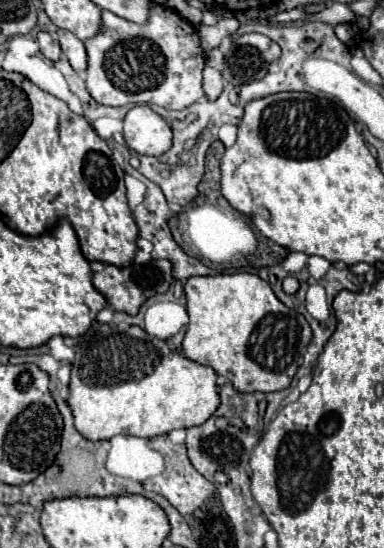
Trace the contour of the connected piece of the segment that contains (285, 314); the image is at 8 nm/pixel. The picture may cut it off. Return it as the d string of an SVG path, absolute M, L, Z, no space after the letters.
M250 272L240 274L220 274L220 276L192 276L184 284L186 310L190 316L186 336L182 342L182 352L204 366L216 370L216 374L228 378L232 386L242 392L278 392L290 386L308 342L312 340L312 330L302 314L284 306L272 292L270 284L260 276Z

